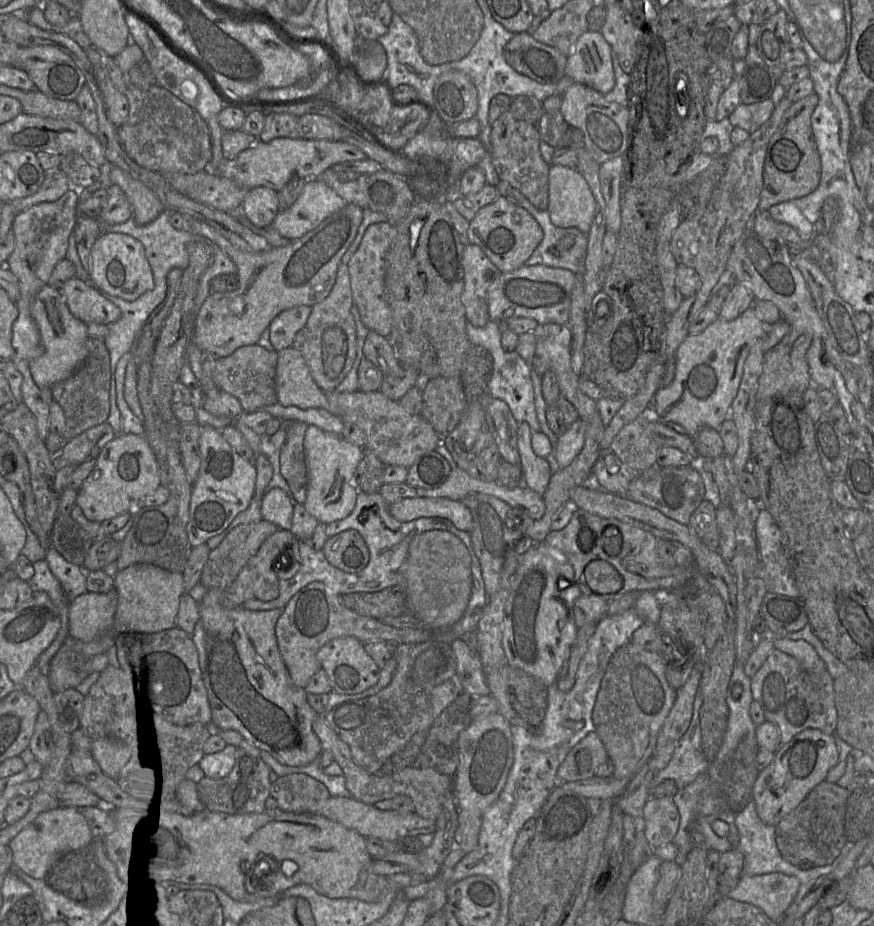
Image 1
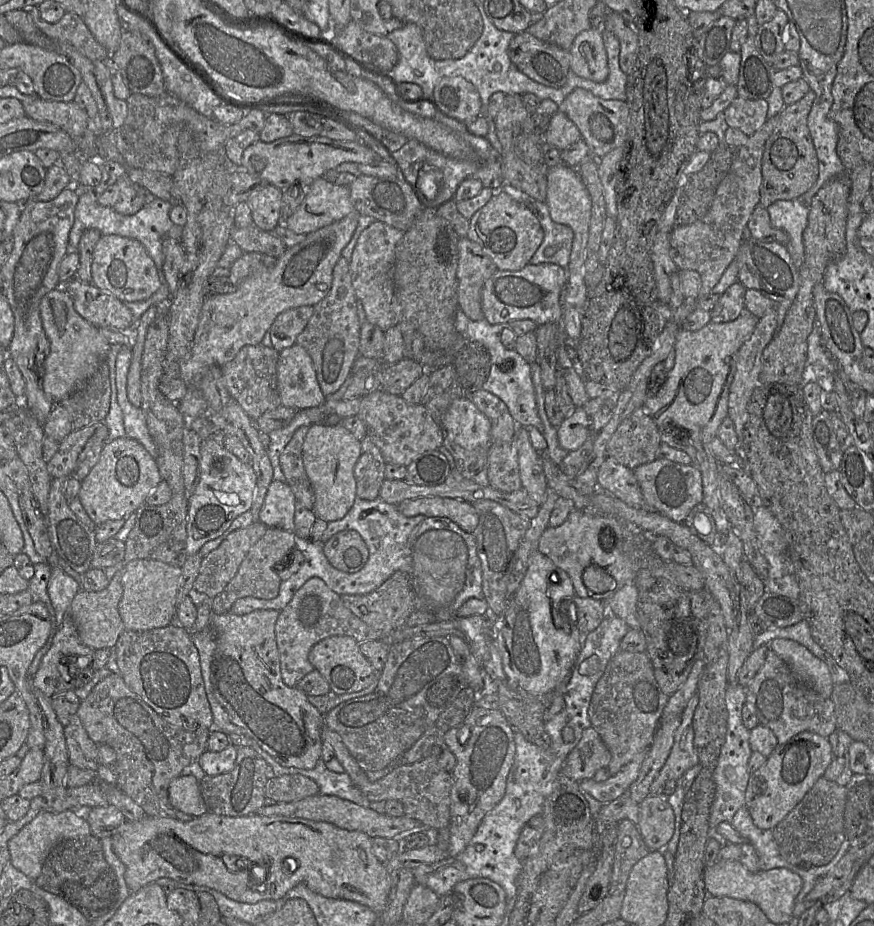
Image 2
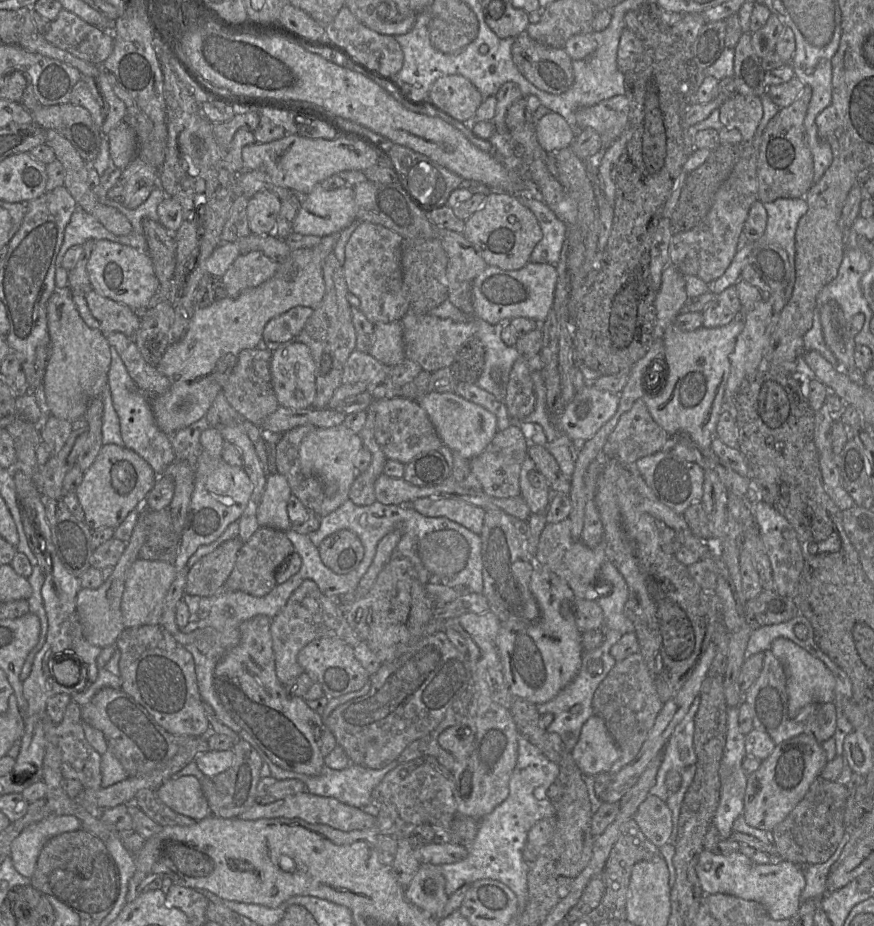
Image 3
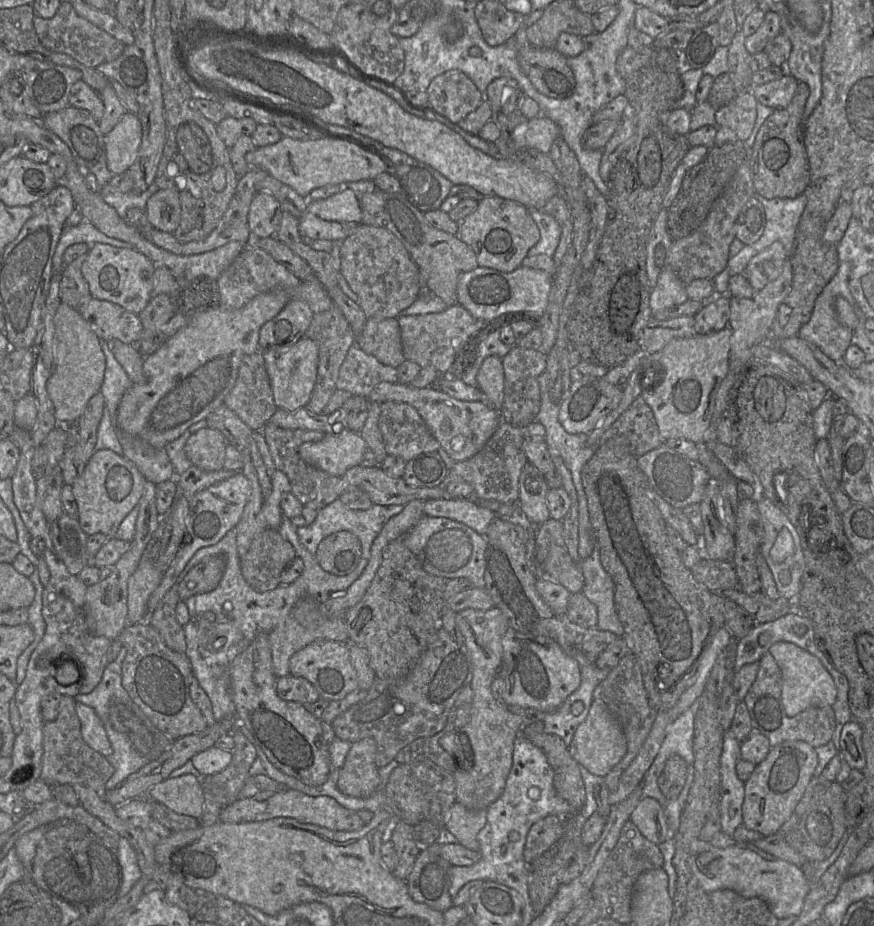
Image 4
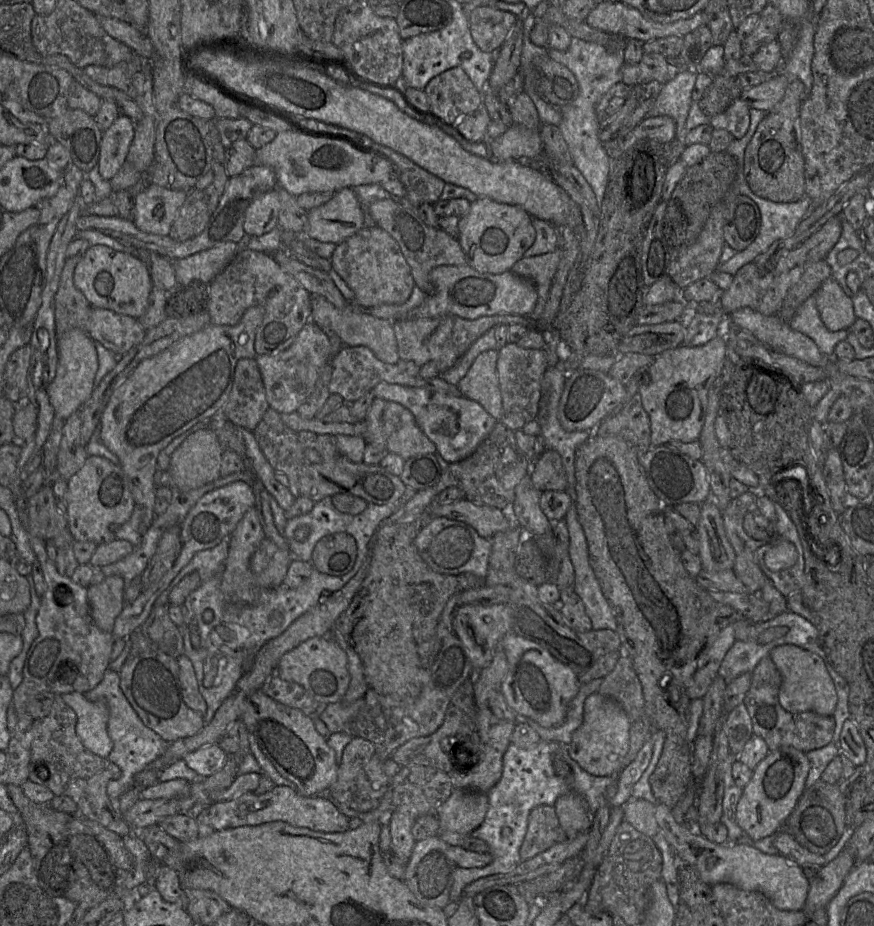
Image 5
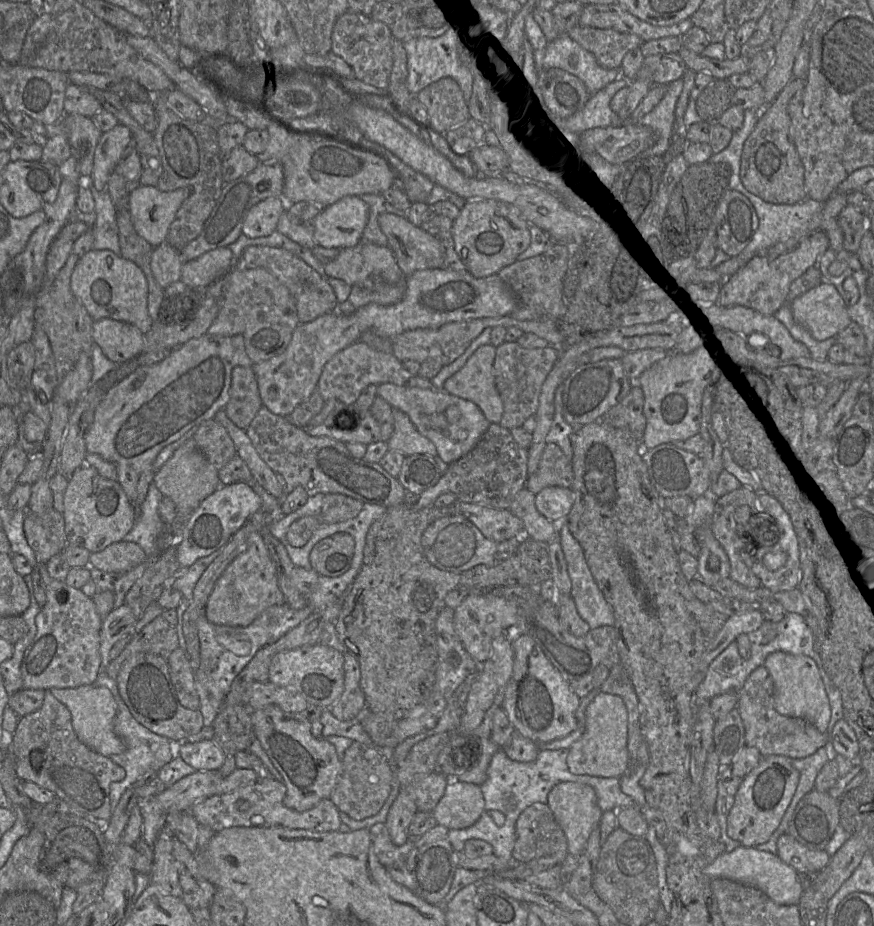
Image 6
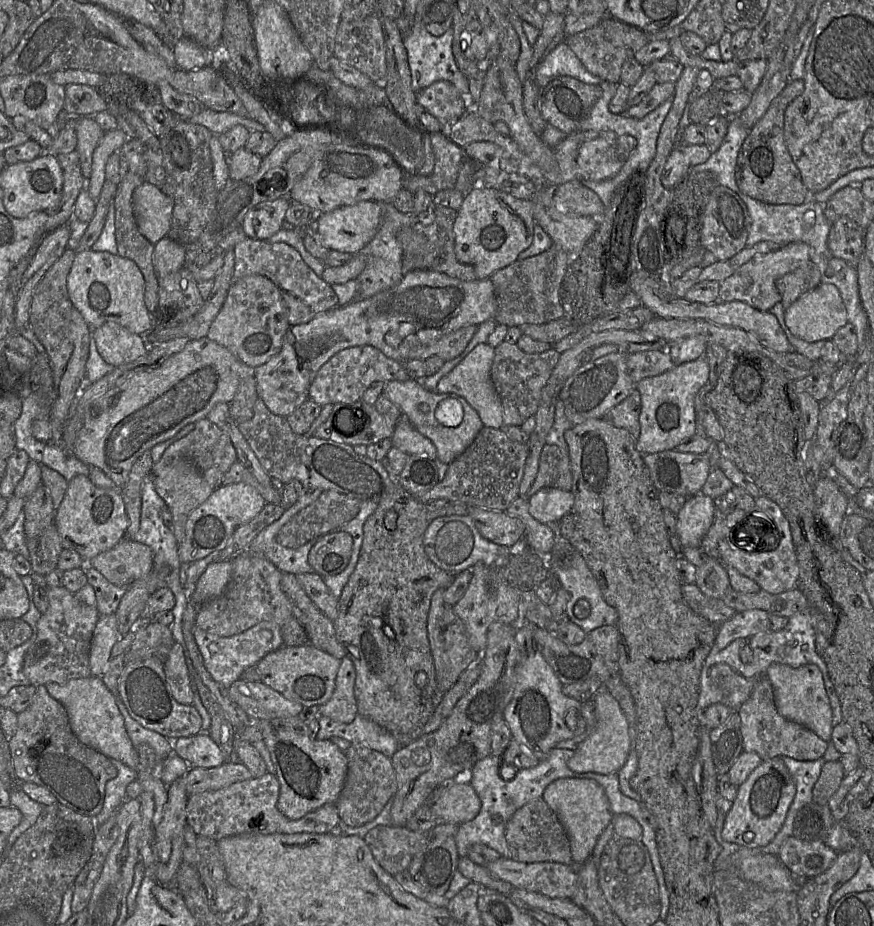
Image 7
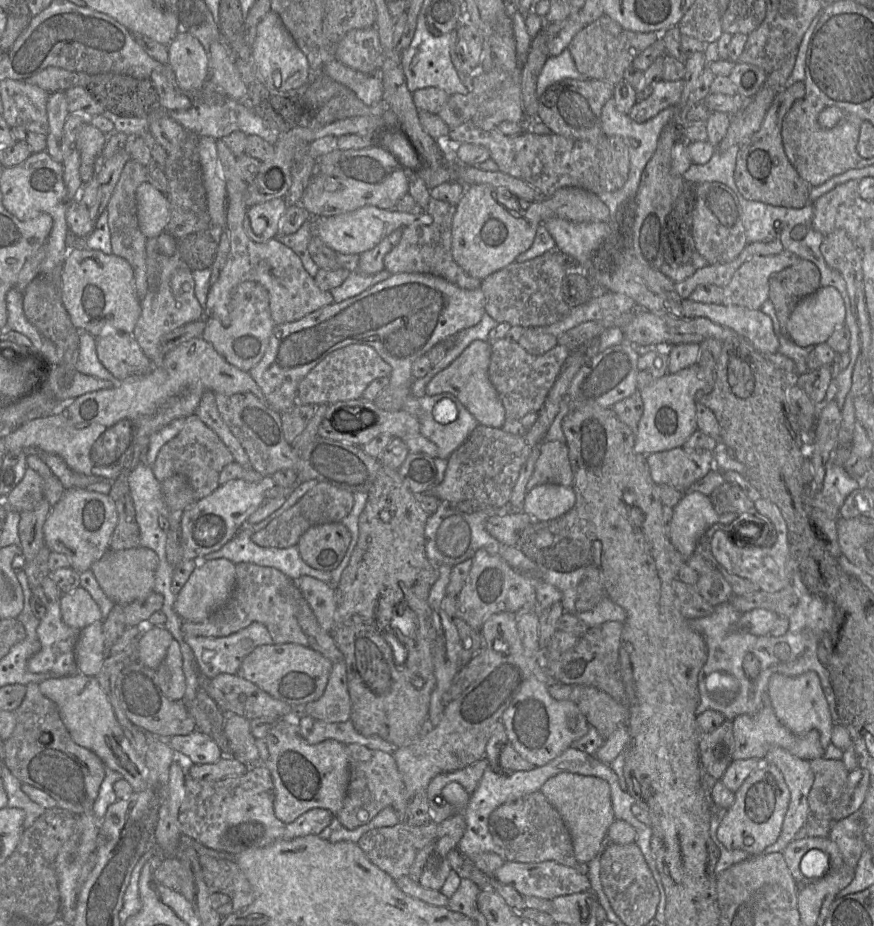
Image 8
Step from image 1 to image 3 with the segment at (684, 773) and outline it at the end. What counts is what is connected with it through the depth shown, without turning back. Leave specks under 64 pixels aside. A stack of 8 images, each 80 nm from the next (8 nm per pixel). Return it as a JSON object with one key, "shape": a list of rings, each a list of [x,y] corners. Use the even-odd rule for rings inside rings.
{"shape":[[[699,696],[693,701],[687,714],[675,726],[662,755],[662,763],[657,772],[655,784],[649,794],[666,801],[669,797],[665,787],[665,777],[670,770],[682,772],[696,763],[696,754],[693,747],[694,717],[700,704]]]}

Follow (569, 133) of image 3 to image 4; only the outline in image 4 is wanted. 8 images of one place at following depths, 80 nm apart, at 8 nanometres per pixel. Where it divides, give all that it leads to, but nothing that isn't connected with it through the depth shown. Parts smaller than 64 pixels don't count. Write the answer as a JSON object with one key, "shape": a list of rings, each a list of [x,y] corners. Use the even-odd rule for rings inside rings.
{"shape":[[[541,114],[516,126],[510,136],[515,149],[535,149],[547,154],[553,141],[561,137],[558,125]]]}

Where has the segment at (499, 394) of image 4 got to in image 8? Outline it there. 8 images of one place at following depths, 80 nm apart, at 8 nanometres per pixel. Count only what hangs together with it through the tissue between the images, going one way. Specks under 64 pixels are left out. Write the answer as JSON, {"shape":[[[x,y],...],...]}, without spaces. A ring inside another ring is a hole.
{"shape":[[[475,340],[445,369],[437,373],[425,388],[426,395],[450,393],[475,417],[480,425],[501,428],[506,420],[502,400],[489,379],[491,345],[488,341]]]}

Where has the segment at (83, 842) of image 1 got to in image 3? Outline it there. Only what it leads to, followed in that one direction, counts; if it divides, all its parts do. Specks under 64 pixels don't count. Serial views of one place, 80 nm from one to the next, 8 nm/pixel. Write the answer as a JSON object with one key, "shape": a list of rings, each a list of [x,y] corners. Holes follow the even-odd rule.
{"shape":[[[73,815],[49,817],[31,824],[11,843],[10,857],[14,868],[30,879],[43,845],[56,835],[80,829],[81,821]]]}

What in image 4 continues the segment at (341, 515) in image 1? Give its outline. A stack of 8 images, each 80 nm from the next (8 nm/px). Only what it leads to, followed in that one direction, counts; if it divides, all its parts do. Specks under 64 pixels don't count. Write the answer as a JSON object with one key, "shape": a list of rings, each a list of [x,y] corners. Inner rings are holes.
{"shape":[[[345,428],[341,432],[327,433],[322,441],[303,443],[299,448],[299,455],[307,464],[330,475],[341,476],[349,468],[360,465],[366,448],[360,433]]]}

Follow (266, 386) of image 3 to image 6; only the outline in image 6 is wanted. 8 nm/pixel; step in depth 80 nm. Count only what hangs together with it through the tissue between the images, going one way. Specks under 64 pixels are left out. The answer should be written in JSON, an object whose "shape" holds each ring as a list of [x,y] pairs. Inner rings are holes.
{"shape":[[[237,366],[232,372],[230,399],[224,410],[232,422],[246,430],[263,406],[252,367]]]}

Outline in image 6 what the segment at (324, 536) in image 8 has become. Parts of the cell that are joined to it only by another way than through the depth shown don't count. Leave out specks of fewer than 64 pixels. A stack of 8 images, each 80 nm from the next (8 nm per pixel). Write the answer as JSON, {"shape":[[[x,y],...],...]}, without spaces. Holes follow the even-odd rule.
{"shape":[[[338,532],[320,540],[310,552],[311,568],[319,576],[338,577],[351,566],[355,551],[354,538],[345,532]]]}

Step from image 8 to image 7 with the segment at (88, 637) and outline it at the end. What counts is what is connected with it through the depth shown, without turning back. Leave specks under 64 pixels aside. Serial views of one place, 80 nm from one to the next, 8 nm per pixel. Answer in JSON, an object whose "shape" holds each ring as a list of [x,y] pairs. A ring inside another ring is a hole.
{"shape":[[[115,614],[100,615],[93,632],[89,665],[91,676],[102,677],[111,659],[111,650],[121,639]]]}

